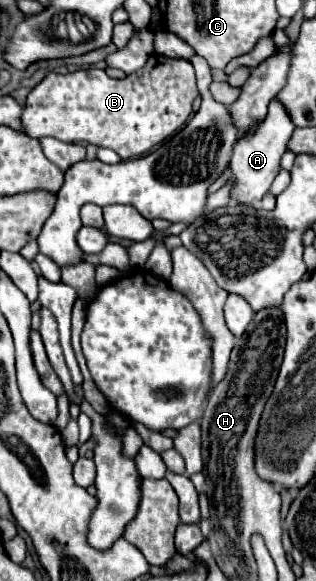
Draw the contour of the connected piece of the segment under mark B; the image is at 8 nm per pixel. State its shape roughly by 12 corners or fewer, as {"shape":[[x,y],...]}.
{"shape":[[151,54],[113,80],[47,72],[21,124],[31,138],[137,158],[199,96],[189,60]]}

